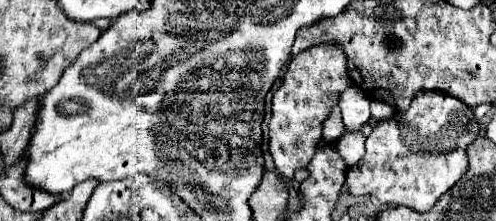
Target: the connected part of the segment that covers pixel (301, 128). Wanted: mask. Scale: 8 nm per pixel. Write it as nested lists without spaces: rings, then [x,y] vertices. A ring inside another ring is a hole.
[[[339,44],[313,46],[289,60],[283,82],[273,94],[273,114],[269,120],[269,152],[281,176],[293,178],[299,168],[307,168],[321,140],[323,120],[327,120],[331,108],[339,104],[347,86],[351,86],[351,76],[347,76],[347,54]]]

